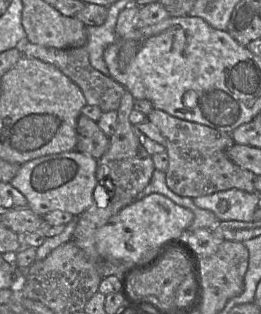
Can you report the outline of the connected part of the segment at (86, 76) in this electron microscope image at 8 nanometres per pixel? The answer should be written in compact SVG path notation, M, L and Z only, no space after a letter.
M23 39L18 43L17 48L22 52L24 57L33 57L58 68L81 89L87 104L99 107L102 112L117 112L121 98L126 89L111 76L104 75L92 67L88 51L85 47L58 49L43 47L41 45L30 43L28 39Z

